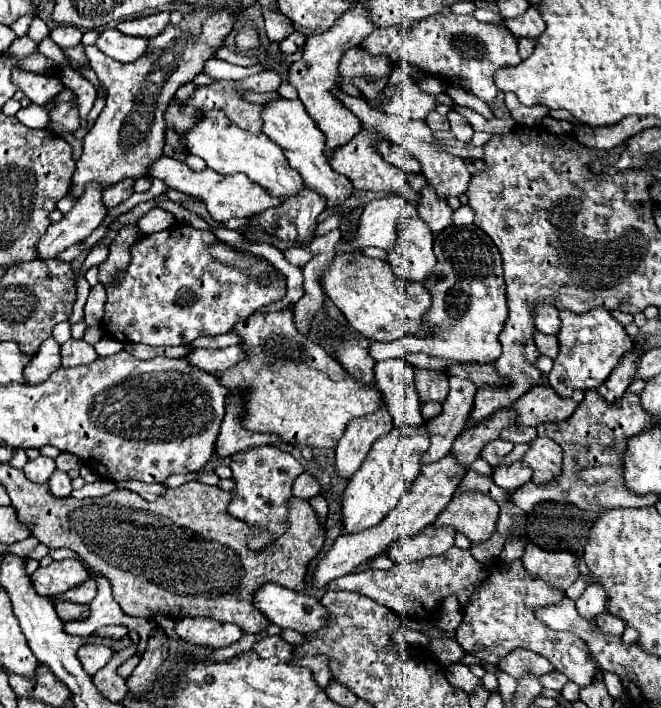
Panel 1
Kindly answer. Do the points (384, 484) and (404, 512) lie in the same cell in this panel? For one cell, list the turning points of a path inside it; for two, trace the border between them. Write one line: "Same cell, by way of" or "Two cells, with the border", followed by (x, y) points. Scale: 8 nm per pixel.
Two cells, with the border (342, 534), (353, 535), (353, 533), (360, 533), (380, 525), (381, 521), (399, 505), (401, 499), (409, 492), (411, 485), (419, 476), (420, 468)

